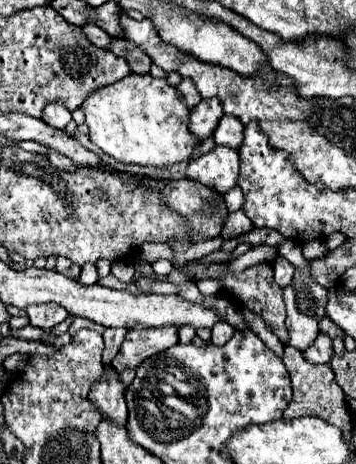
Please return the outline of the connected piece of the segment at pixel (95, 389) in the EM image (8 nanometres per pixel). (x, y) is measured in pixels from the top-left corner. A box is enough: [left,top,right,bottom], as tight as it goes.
[88,365,126,423]

